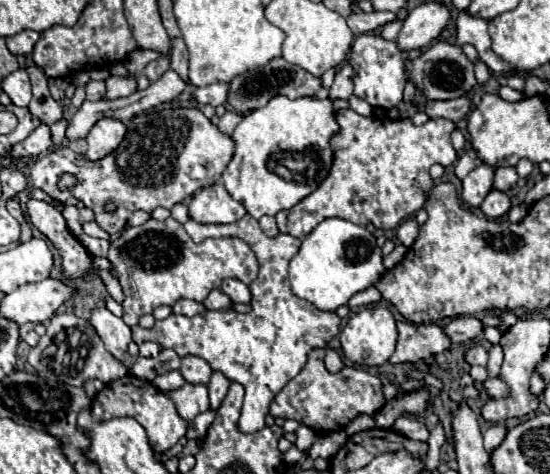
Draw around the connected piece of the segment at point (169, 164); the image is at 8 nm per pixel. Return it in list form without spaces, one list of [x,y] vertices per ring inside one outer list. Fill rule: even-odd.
[[[165,108],[137,114],[127,128],[127,134],[117,150],[109,156],[91,162],[85,156],[75,154],[67,146],[61,146],[49,154],[39,156],[31,164],[31,184],[51,194],[57,200],[65,200],[65,190],[59,188],[59,178],[67,172],[77,178],[77,184],[69,188],[69,194],[83,200],[87,208],[95,212],[95,222],[109,234],[119,232],[135,210],[153,212],[157,206],[173,208],[173,204],[187,200],[197,188],[219,182],[223,170],[235,154],[235,140],[223,134],[199,108]],[[105,202],[117,202],[113,214],[105,214]]]

